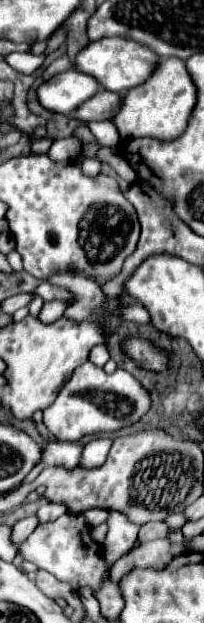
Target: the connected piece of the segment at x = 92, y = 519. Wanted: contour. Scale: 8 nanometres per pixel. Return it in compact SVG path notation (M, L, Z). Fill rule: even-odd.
M90 509L85 511L83 515L86 517L87 523L91 527L95 527L106 522L108 518L108 511L103 509Z

